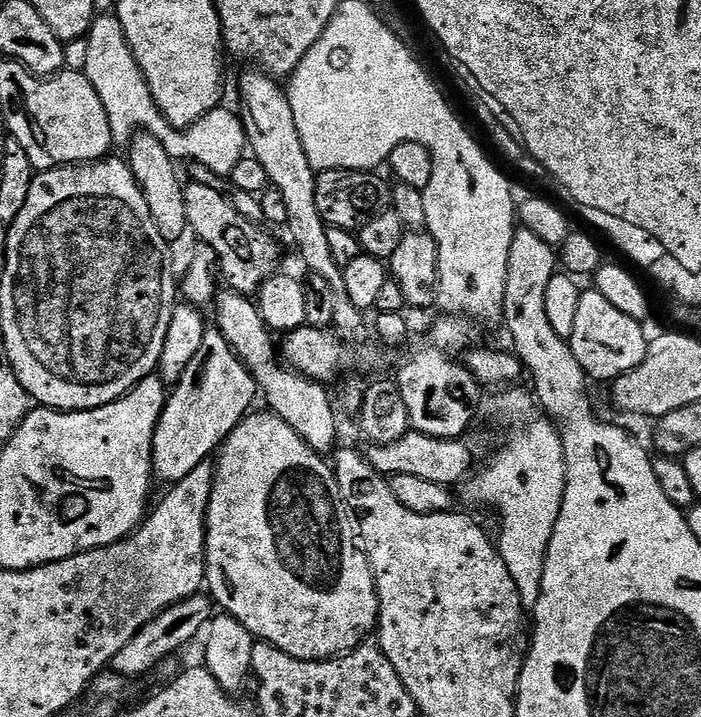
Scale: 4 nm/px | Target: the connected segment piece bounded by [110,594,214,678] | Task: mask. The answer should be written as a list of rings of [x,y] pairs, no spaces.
[[[197,594],[170,606],[162,614],[158,614],[118,654],[114,654],[110,668],[115,675],[131,678],[131,676],[144,676],[148,671],[159,669],[163,660],[175,657],[179,648],[184,648],[196,635],[203,633],[209,627],[209,621],[214,616],[214,601],[211,595]]]

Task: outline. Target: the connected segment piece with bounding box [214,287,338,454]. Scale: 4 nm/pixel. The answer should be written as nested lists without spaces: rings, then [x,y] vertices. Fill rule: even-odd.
[[[230,287],[217,291],[214,301],[216,308],[215,327],[220,329],[220,333],[226,338],[226,342],[236,351],[236,356],[242,363],[248,373],[256,379],[256,387],[262,400],[265,400],[267,407],[310,450],[321,454],[328,454],[337,447],[336,441],[336,412],[334,400],[328,397],[328,392],[323,383],[319,380],[312,380],[304,375],[303,372],[297,372],[283,363],[278,355],[278,344],[274,339],[274,333],[271,328],[266,326],[266,322],[260,316],[260,310],[255,303],[245,293],[236,292]]]

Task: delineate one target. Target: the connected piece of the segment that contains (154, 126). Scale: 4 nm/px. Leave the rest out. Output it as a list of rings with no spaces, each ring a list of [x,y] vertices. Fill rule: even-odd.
[[[100,14],[97,15],[96,19],[92,22],[92,29],[88,31],[86,39],[83,41],[82,47],[84,47],[84,65],[82,65],[82,71],[84,77],[90,82],[90,86],[94,86],[94,90],[98,90],[98,98],[102,98],[102,106],[106,106],[106,118],[110,118],[110,134],[112,135],[112,143],[116,146],[127,146],[132,141],[132,137],[137,130],[143,130],[149,132],[151,136],[156,138],[158,142],[171,154],[173,160],[177,162],[183,162],[183,160],[197,160],[204,168],[209,168],[216,176],[229,177],[232,173],[232,165],[234,163],[234,155],[232,156],[232,120],[234,124],[234,116],[227,112],[224,106],[215,108],[213,112],[208,112],[198,122],[194,122],[190,128],[173,128],[171,124],[166,122],[166,118],[158,110],[158,106],[154,102],[154,98],[150,94],[150,86],[146,82],[146,78],[142,74],[142,70],[138,66],[138,62],[134,58],[134,54],[130,50],[130,46],[126,42],[124,37],[124,31],[122,30],[122,22],[115,14]]]

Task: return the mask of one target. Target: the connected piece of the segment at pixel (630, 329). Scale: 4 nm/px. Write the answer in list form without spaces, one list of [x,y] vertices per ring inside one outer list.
[[[594,290],[581,291],[578,298],[578,311],[574,321],[574,334],[571,346],[574,358],[578,358],[578,366],[593,381],[605,380],[611,382],[622,374],[634,370],[646,358],[646,350],[650,343],[649,337],[644,337],[645,325],[641,321],[630,318],[630,314],[622,314],[602,294]]]

